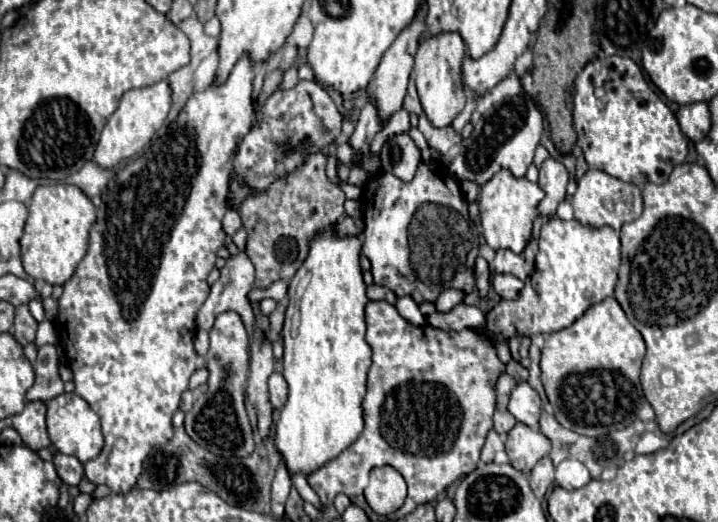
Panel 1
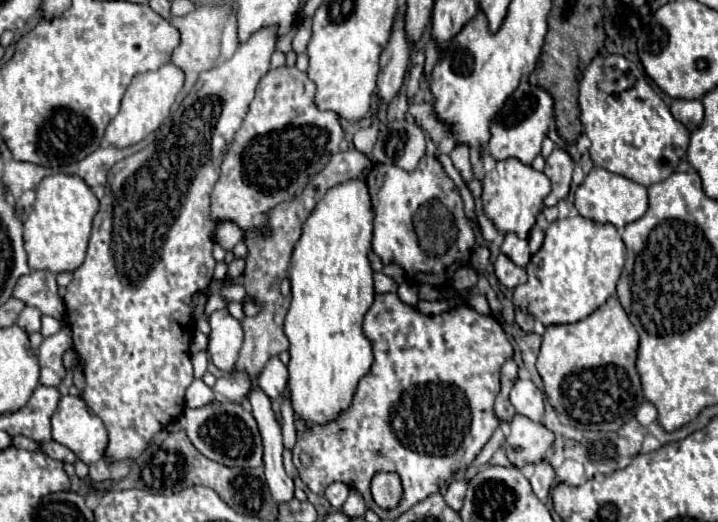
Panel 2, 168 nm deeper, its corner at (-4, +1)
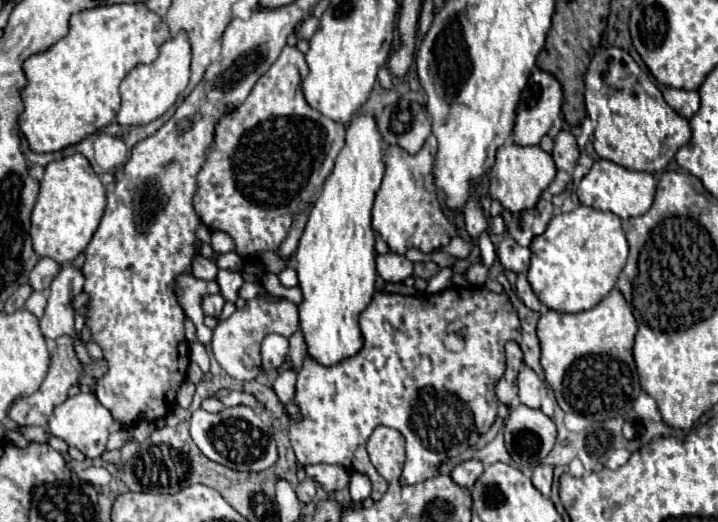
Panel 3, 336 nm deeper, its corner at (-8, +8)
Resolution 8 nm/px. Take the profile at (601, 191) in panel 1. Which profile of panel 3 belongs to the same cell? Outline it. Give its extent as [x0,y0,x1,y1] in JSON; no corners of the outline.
[577,159,657,219]

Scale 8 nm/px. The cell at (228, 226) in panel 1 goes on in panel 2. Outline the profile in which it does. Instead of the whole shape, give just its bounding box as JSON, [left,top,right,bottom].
[215,220,243,250]

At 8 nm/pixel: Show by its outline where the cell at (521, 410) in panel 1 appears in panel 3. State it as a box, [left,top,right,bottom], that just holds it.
[517,365,547,409]

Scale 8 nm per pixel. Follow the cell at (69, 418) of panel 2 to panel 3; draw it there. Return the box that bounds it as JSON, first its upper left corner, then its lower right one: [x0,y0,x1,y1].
[49,393,113,457]

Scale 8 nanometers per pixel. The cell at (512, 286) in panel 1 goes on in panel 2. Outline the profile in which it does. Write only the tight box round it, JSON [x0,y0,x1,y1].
[495,254,527,288]

